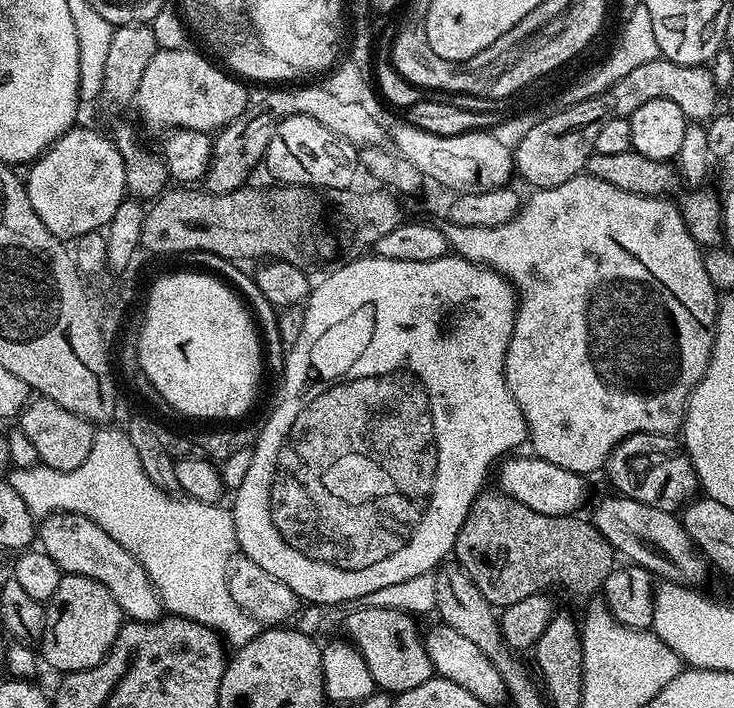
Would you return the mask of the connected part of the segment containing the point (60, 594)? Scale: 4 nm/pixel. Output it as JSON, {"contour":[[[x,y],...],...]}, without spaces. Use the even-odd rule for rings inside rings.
{"contour":[[[61,575],[58,590],[46,601],[44,610],[44,633],[38,642],[38,652],[60,674],[81,672],[98,666],[114,646],[120,625],[126,617],[121,612],[114,595],[94,578]]]}

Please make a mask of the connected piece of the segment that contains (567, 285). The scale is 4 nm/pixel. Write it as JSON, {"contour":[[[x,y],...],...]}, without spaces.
{"contour":[[[587,174],[570,178],[570,182],[562,182],[562,186],[537,188],[531,195],[529,200],[527,198],[521,203],[516,216],[496,228],[460,226],[449,222],[441,223],[439,227],[449,249],[455,255],[501,272],[516,290],[516,321],[510,346],[506,350],[504,377],[510,394],[514,394],[514,402],[518,402],[518,410],[522,410],[522,418],[528,427],[528,440],[530,445],[532,444],[531,451],[546,462],[554,462],[554,466],[562,466],[562,470],[567,472],[589,474],[588,472],[596,472],[599,468],[601,471],[607,465],[612,449],[627,436],[639,432],[676,434],[681,431],[688,399],[706,374],[712,357],[716,337],[718,292],[716,296],[712,276],[704,265],[703,254],[700,253],[703,252],[701,245],[697,244],[690,234],[679,207],[675,203],[671,204],[668,198],[630,194],[626,190],[618,190],[618,186],[610,186],[610,182],[602,182],[602,178]]]}

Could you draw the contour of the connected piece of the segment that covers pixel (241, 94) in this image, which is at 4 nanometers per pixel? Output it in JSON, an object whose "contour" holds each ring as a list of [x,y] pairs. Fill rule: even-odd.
{"contour":[[[191,46],[178,50],[162,48],[156,51],[154,58],[150,58],[150,66],[146,66],[142,74],[142,86],[138,86],[134,101],[135,107],[140,107],[141,118],[150,127],[163,130],[189,128],[212,134],[249,111],[248,92],[243,88],[244,84],[213,63],[203,51],[200,52],[195,52]]]}

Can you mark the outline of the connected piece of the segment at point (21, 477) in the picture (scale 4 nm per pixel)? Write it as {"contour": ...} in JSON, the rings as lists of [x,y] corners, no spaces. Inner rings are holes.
{"contour":[[[100,426],[95,429],[96,437],[90,446],[90,454],[86,462],[78,466],[78,470],[59,472],[47,468],[42,463],[36,464],[33,468],[13,467],[6,476],[8,484],[14,486],[14,491],[22,498],[22,502],[26,502],[26,506],[37,518],[48,517],[56,512],[69,512],[84,515],[97,523],[110,538],[129,551],[145,568],[165,613],[181,616],[212,628],[219,632],[233,649],[241,648],[255,638],[262,628],[253,616],[247,616],[240,609],[234,598],[230,598],[230,590],[226,586],[228,563],[238,552],[231,511],[220,504],[203,504],[197,500],[166,493],[158,486],[154,486],[154,482],[146,478],[142,462],[138,462],[138,450],[134,450],[134,442],[130,442],[127,431],[123,427],[112,427]]]}

